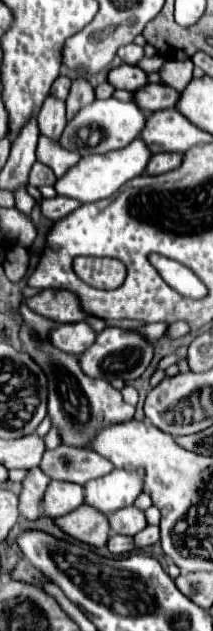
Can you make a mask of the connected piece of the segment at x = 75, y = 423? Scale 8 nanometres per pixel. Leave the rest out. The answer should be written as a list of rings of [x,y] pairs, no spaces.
[[[20,305],[20,315],[24,319],[20,339],[24,343],[24,351],[44,369],[48,375],[48,417],[52,427],[58,429],[62,445],[88,447],[88,441],[94,437],[98,427],[108,427],[114,423],[126,423],[134,417],[134,407],[122,399],[122,393],[114,389],[104,379],[90,379],[82,373],[76,355],[64,353],[56,349],[48,335],[54,323],[42,315],[36,315],[26,305]]]

